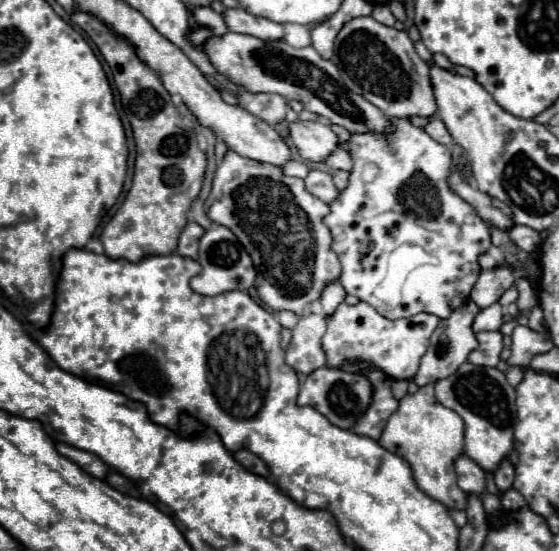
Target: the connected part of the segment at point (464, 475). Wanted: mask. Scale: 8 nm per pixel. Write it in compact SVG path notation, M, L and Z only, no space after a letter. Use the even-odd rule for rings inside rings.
M462 455L456 461L456 473L458 473L458 485L464 493L470 495L482 495L486 491L486 473L480 465L472 463L466 455Z

